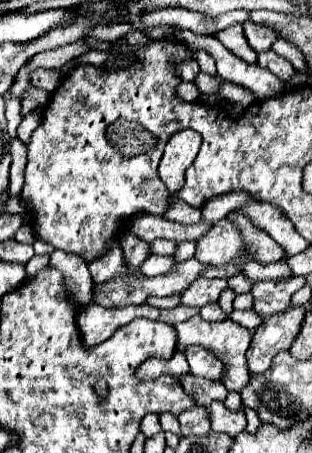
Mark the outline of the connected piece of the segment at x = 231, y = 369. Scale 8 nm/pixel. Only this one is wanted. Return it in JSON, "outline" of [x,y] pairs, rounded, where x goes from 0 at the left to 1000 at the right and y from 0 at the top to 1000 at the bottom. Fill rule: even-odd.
{"outline":[[[631,693],[631,698],[561,720],[571,762],[580,768],[641,762],[663,768],[670,777],[683,777],[715,799],[715,848],[728,852],[728,861],[772,861],[798,843],[798,812],[792,812],[785,777],[792,777],[798,755],[804,755],[804,733],[792,724],[766,720],[760,711],[747,711],[740,702],[708,706],[708,711],[663,711],[651,702],[638,702],[644,698]]]}

